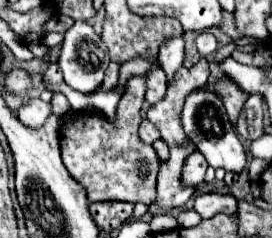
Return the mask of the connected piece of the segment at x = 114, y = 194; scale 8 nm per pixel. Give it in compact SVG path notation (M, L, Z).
M132 77L126 85L126 93L118 105L116 123L110 123L102 115L76 113L60 133L62 161L68 173L86 189L88 201L130 201L130 203L152 203L156 191L158 157L154 149L140 143L138 123L140 107L144 101L144 77Z

